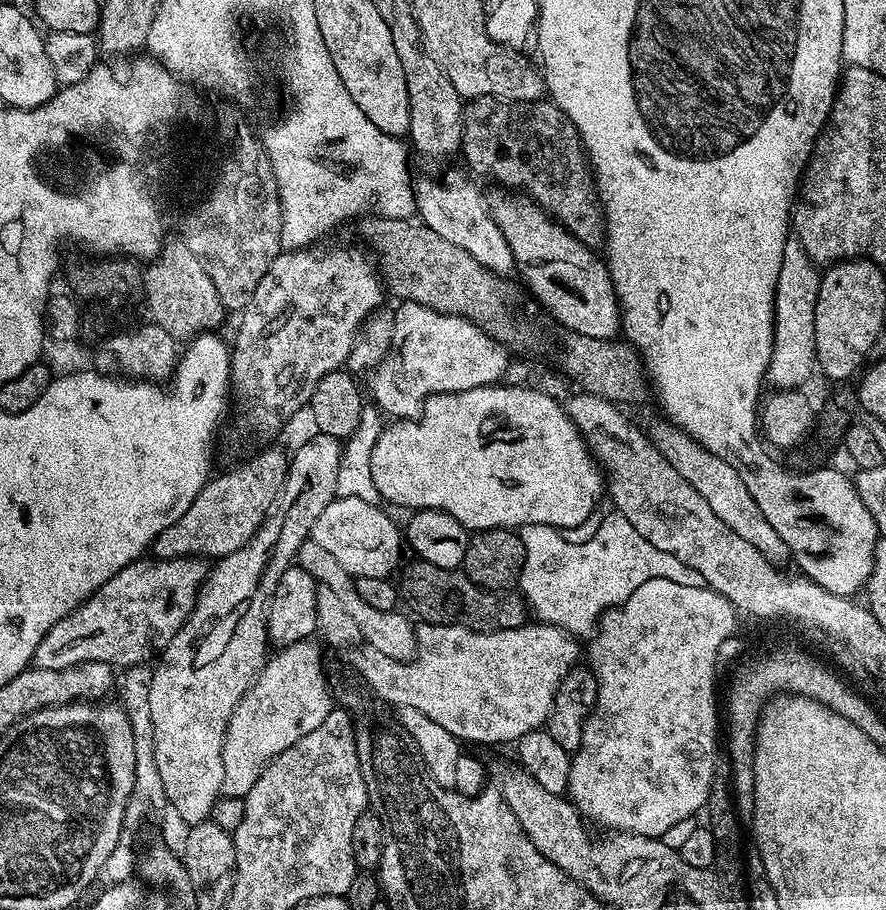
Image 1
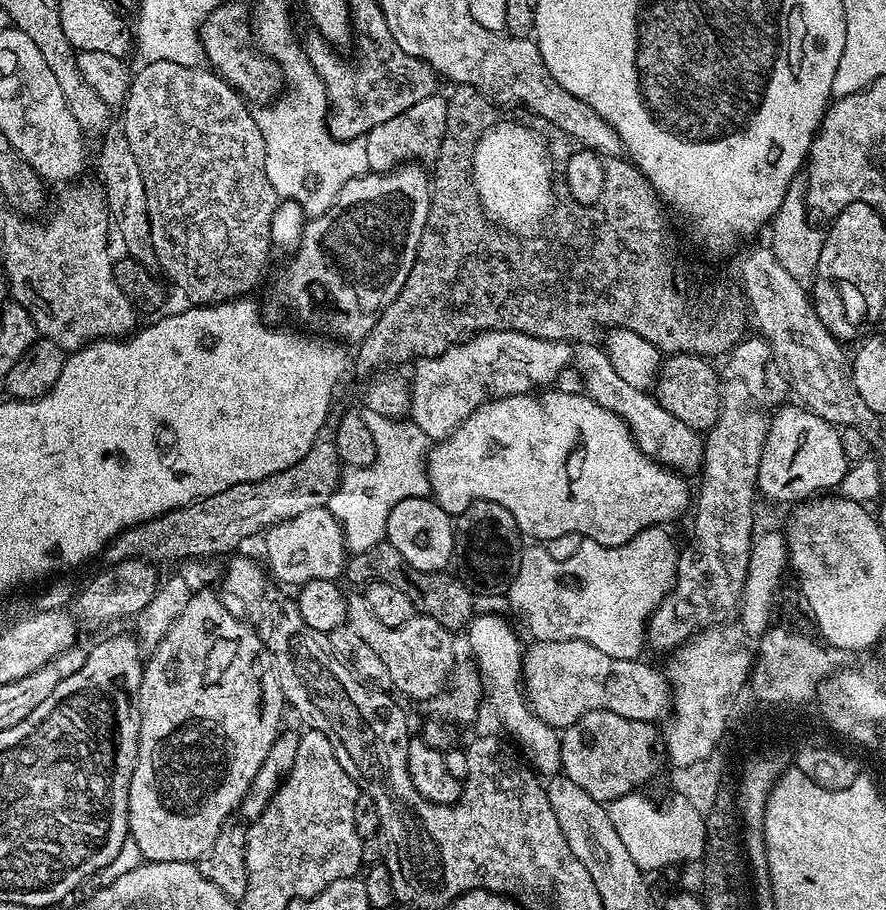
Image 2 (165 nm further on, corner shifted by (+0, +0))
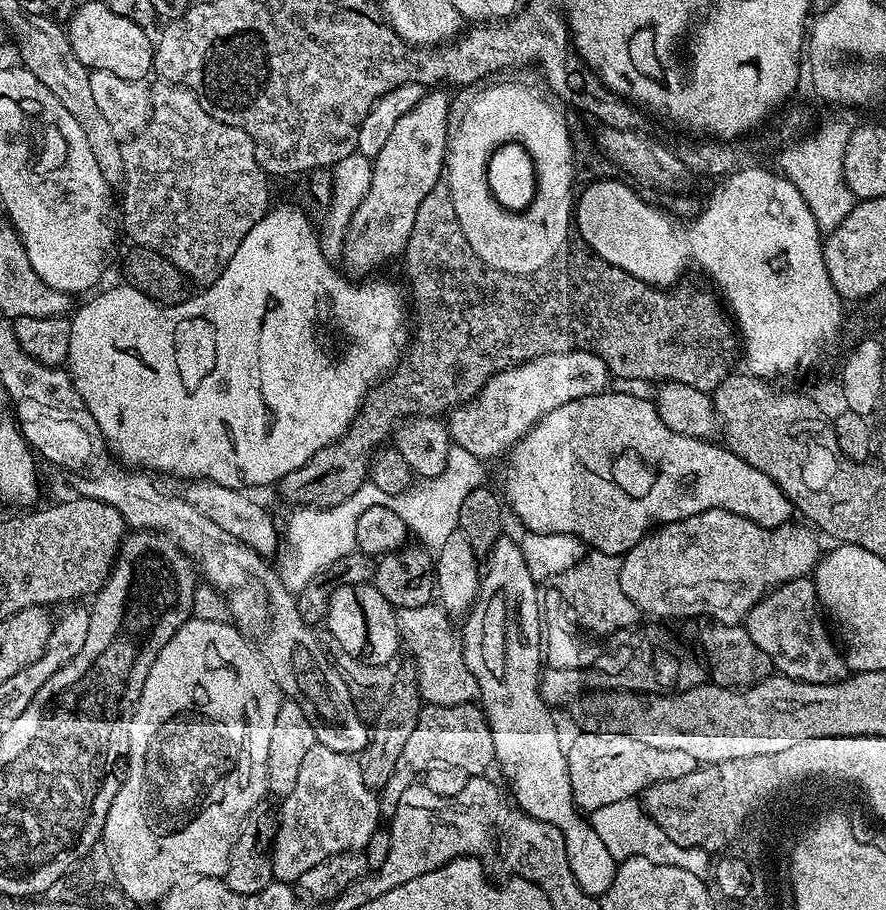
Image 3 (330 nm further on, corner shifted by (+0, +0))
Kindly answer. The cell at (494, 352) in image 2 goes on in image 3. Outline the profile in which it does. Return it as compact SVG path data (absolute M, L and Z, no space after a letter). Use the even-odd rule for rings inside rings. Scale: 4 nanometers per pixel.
M563 352L549 356L533 356L523 364L514 364L502 369L501 372L495 372L471 402L461 404L447 413L448 435L452 437L453 444L462 446L462 450L470 450L470 454L475 456L489 458L488 456L500 456L503 452L505 455L543 416L550 414L550 410L566 402L574 402L578 398L598 396L609 387L609 384L608 367L601 358L592 353Z

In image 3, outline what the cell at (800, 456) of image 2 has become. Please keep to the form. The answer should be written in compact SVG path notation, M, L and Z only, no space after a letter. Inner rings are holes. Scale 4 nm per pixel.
M605 390L598 396L578 398L574 402L566 402L562 406L550 410L550 414L543 416L542 419L510 449L512 469L509 470L508 477L504 480L504 492L502 491L502 496L510 512L510 507L512 507L513 514L525 524L523 527L527 529L527 531L537 532L543 536L546 534L577 536L578 539L580 539L580 543L589 549L604 552L608 556L615 557L628 553L650 530L659 525L690 518L691 515L702 514L703 511L714 510L715 508L732 511L734 514L741 515L742 518L748 519L750 522L760 524L763 528L776 529L780 525L789 523L789 521L793 519L794 509L792 503L788 501L786 494L770 477L766 474L762 474L762 470L754 470L754 466L742 462L742 458L738 458L727 446L712 443L716 442L690 438L682 434L674 434L674 430L670 430L670 426L666 426L666 422L662 422L662 418L658 414L656 405L652 400L634 398L630 394L622 394L615 390Z

